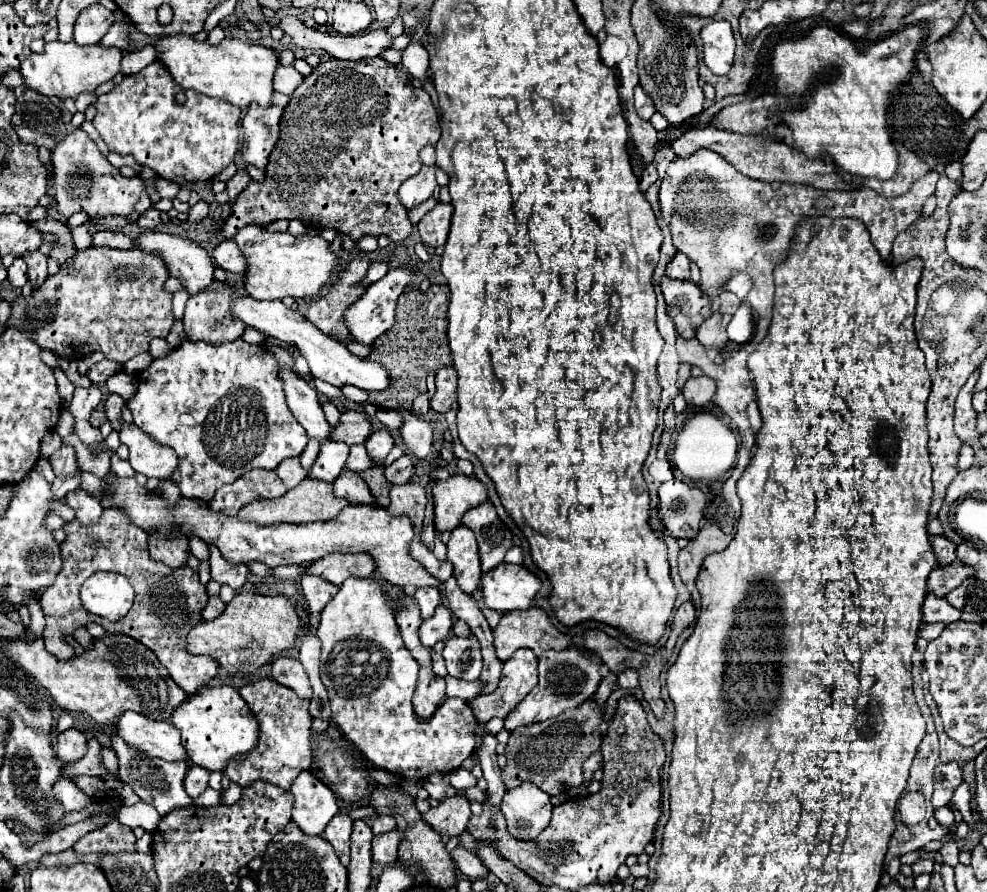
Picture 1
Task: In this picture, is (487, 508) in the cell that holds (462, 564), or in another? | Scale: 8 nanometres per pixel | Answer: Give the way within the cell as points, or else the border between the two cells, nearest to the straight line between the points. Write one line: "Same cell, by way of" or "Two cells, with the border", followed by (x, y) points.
Two cells, with the border (460, 525), (471, 528), (471, 530), (475, 533), (479, 547), (479, 558), (481, 561), (482, 573)

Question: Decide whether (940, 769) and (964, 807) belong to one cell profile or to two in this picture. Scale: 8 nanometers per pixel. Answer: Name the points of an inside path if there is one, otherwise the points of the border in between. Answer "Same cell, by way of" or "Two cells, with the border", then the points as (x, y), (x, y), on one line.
Two cells, with the border (951, 803), (955, 790), (963, 781)

